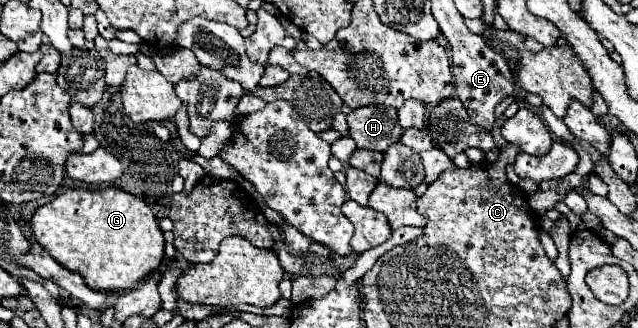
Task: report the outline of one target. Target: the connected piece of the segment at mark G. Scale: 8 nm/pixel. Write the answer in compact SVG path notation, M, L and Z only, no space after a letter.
M68 189L36 209L32 217L36 241L66 269L84 277L96 291L134 289L164 259L164 233L148 203L122 189Z

